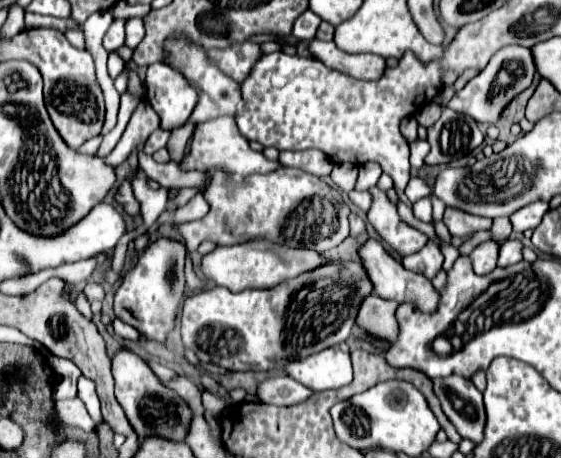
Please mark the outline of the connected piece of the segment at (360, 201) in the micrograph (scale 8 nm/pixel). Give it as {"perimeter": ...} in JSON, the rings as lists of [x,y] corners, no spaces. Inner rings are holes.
{"perimeter":[[[353,190],[349,193],[351,202],[363,211],[367,211],[372,203],[372,197],[367,191]]]}

